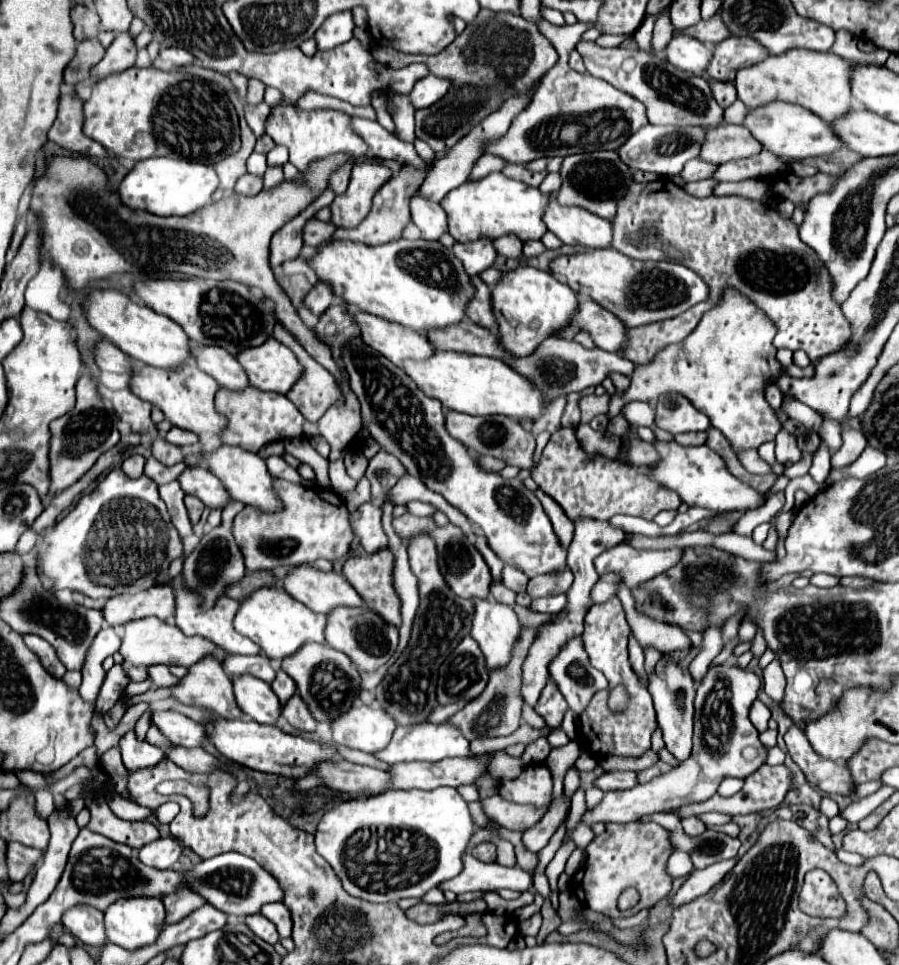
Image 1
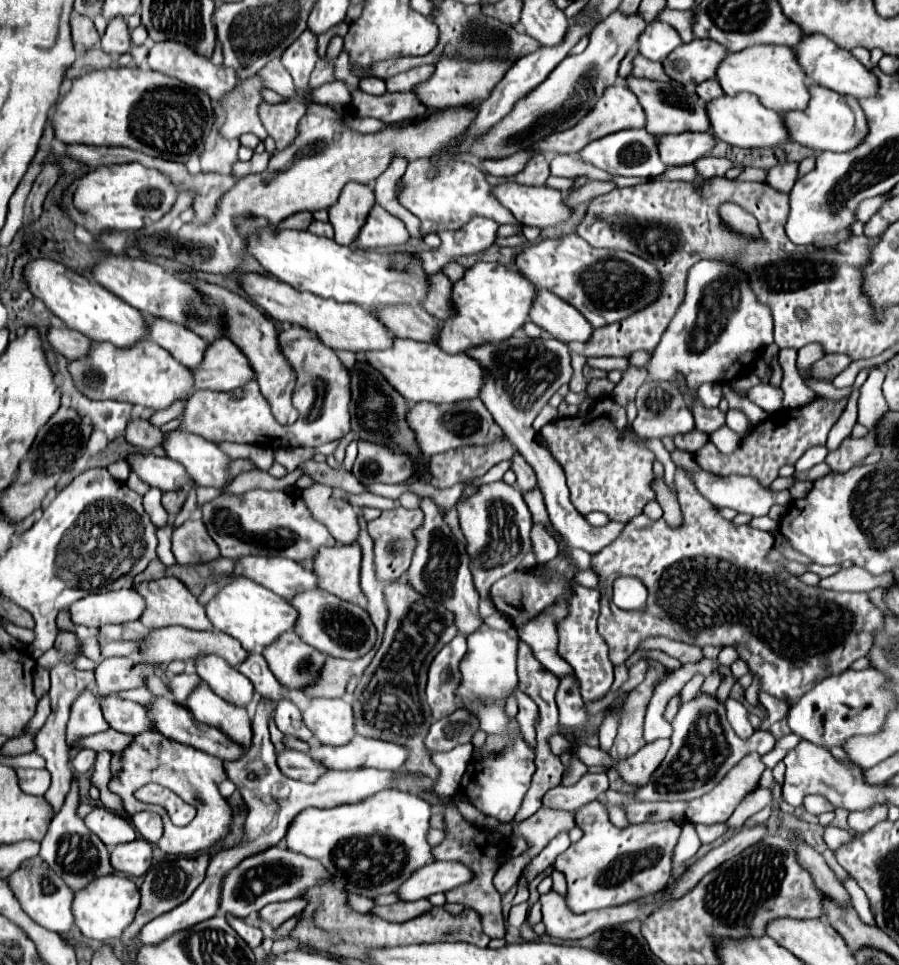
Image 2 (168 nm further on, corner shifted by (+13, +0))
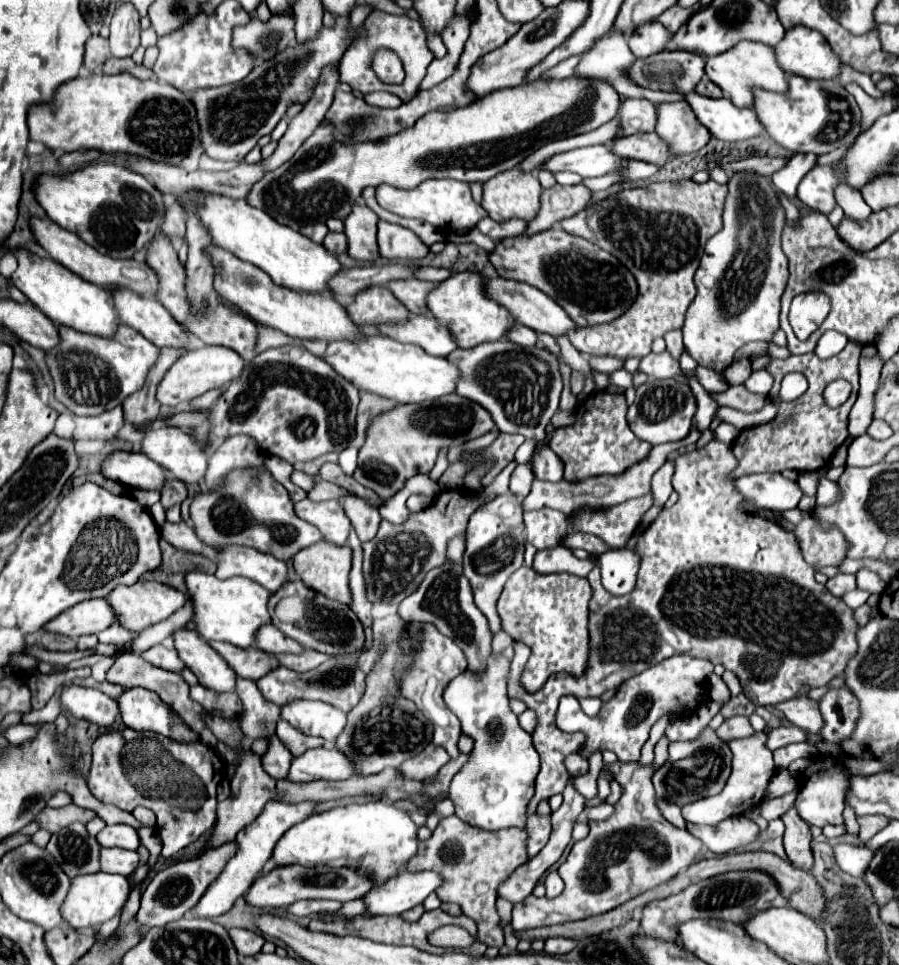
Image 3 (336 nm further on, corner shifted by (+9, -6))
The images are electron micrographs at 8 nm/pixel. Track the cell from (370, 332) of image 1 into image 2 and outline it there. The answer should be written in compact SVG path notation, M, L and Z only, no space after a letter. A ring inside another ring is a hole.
M245 272L239 278L239 286L247 292L247 296L265 312L269 318L287 322L287 324L297 324L305 330L311 330L317 334L317 338L333 348L333 350L351 350L351 352L369 352L369 350L385 350L389 348L391 336L387 334L385 326L367 310L361 310L357 304L339 304L333 300L317 298L315 294L305 294L297 292L291 286L285 286L285 282L273 278L273 276L263 276L257 272Z

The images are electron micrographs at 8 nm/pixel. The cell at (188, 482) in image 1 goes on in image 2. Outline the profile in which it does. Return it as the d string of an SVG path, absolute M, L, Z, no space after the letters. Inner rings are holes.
M131 454L125 458L125 462L131 466L131 472L135 472L143 482L159 488L161 492L189 492L193 488L193 482L189 482L189 474L185 474L185 468L167 456Z

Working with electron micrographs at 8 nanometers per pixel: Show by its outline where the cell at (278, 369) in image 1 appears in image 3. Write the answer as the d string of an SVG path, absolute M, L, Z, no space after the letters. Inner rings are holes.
M203 346L199 350L191 350L191 352L183 354L167 370L165 378L159 384L157 400L161 402L163 408L175 408L179 402L189 402L189 400L205 394L207 390L229 386L233 380L237 380L241 376L243 368L245 368L243 358L237 352L233 352L231 348L225 348L225 346Z

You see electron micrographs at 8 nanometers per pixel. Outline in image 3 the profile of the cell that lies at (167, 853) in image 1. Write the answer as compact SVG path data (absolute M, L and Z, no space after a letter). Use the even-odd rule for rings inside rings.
M103 848L101 850L101 870L131 876L139 866L139 854L123 848Z

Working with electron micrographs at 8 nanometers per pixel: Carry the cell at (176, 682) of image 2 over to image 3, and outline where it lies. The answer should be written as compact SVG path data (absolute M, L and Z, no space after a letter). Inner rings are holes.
M191 686L191 700L201 704L205 712L225 718L237 715L242 709L242 704L236 693L217 694L203 686Z

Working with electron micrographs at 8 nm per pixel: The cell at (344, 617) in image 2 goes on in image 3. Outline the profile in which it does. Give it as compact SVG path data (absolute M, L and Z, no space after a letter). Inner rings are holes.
M301 580L295 582L287 582L283 588L277 590L277 594L271 596L269 600L269 614L273 618L273 624L289 638L297 640L303 648L311 648L329 656L343 656L343 654L353 654L353 652L361 652L365 648L365 632L363 632L363 624L361 620L355 616L355 612L337 602L337 600L329 600L323 594L307 588ZM285 598L299 598L301 600L301 610L299 610L299 618L297 620L281 620L275 614L275 606L285 600Z

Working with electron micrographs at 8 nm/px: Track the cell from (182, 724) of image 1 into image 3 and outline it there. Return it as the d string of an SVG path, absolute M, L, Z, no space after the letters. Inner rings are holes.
M65 684L61 702L63 708L79 720L89 720L93 724L99 724L101 728L119 726L121 718L117 712L117 700L105 696L99 690Z

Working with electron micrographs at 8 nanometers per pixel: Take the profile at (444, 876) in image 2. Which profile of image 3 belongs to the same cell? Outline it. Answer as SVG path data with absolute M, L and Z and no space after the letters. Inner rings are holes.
M401 872L399 876L387 880L381 888L367 892L363 898L367 902L367 912L397 916L419 904L443 884L443 876L437 872Z

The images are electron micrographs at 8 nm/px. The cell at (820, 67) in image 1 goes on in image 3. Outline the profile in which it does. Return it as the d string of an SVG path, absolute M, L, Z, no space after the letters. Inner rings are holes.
M743 40L729 52L717 54L707 58L705 74L721 86L723 94L735 104L735 106L747 106L753 108L753 88L765 88L769 92L785 92L787 88L787 74L781 70L775 58L775 50L767 44L757 44Z

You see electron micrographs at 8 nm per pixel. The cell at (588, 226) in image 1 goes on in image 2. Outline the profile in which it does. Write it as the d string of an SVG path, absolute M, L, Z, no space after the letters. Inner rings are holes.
M515 180L501 182L493 186L493 198L497 198L519 224L549 228L565 222L571 210L563 204L559 190L549 186L525 186Z

